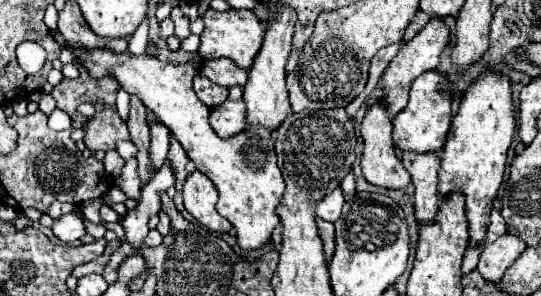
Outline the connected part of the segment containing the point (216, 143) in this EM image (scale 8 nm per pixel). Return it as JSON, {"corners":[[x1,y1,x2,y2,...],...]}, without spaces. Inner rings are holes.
{"corners":[[94,49,80,51,80,63,92,77,116,77,128,93,140,97,140,101,174,133,196,169,216,185,220,195,216,209,236,227,236,237,242,249,258,249,268,243,274,227,280,223,276,205,284,193,284,179,276,165,278,157,272,133,262,125,250,125,246,131,230,139,222,139,214,133,208,123,210,107,206,107,192,89,194,69,200,65,200,59,184,65,170,65,148,55,132,57,130,53,118,55,110,49]]}

